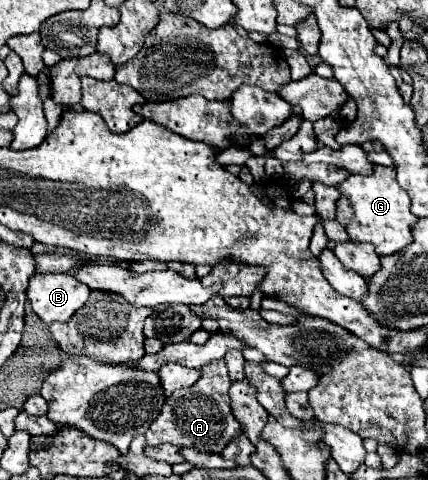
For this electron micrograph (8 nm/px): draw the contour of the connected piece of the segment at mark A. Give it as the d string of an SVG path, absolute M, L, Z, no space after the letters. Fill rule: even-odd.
M213 360L211 364L205 364L199 370L199 380L191 388L181 388L179 392L173 392L159 416L151 422L149 430L145 432L145 440L151 446L159 446L165 442L171 442L179 448L199 448L201 452L221 452L235 436L241 432L241 424L235 420L231 412L231 400L229 400L229 374L227 374L227 362L225 360Z

